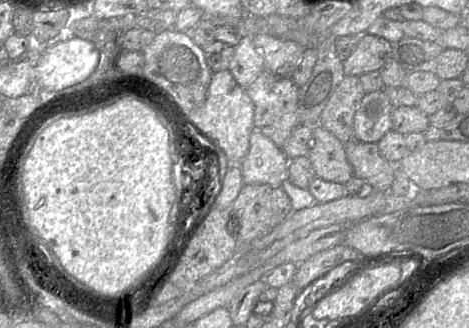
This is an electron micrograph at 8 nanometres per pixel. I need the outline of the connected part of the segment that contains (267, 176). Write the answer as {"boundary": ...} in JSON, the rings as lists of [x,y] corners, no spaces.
{"boundary":[[[254,127],[248,153],[239,165],[244,184],[280,186],[287,176],[288,165],[282,148]]]}

